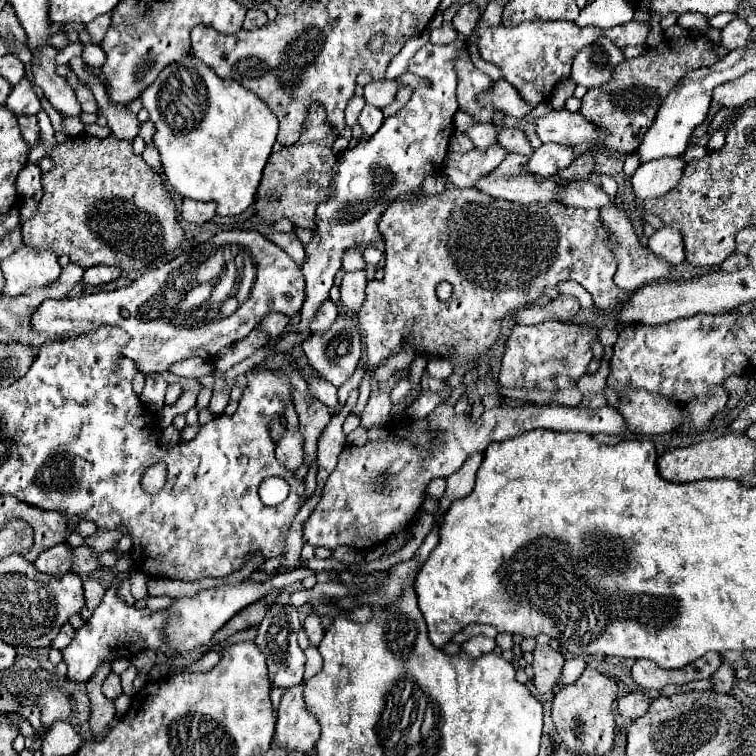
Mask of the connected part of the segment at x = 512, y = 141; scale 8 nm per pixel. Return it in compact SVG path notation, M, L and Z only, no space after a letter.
M502 128L498 134L498 144L502 144L502 148L506 148L508 152L520 152L526 156L532 156L534 152L528 138L518 128Z

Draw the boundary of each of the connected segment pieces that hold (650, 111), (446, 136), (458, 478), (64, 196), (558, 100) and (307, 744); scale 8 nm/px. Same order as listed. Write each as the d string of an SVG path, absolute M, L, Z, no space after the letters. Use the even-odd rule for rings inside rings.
M692 36L680 40L666 38L658 46L648 48L646 54L620 62L608 84L592 88L584 94L580 112L610 134L604 142L606 148L624 154L636 152L646 130L652 126L664 96L678 84L678 80L686 72L710 66L716 60L718 54L706 44L706 40L694 40Z
M456 40L446 46L426 44L410 60L408 72L426 78L428 86L416 88L408 104L394 116L388 116L382 128L370 136L370 140L358 140L356 146L346 148L340 154L334 188L330 198L316 210L316 236L306 246L308 260L302 266L306 280L306 300L302 306L300 332L310 332L310 322L318 306L328 300L328 292L334 284L336 272L342 268L342 252L348 246L370 246L380 240L378 220L382 212L394 200L416 200L422 198L422 182L430 175L442 170L448 154L448 142L454 132L454 114L458 112L456 102L456 68L454 60L464 52L464 40Z
M476 452L464 462L464 466L458 472L454 472L446 478L446 492L438 500L438 516L442 516L454 500L468 496L474 490L474 478L476 478L476 470L478 470L480 462L482 462L482 454Z
M78 134L62 144L56 144L50 152L54 168L42 176L44 196L38 212L22 224L24 244L50 250L56 256L68 256L82 268L110 264L122 270L144 270L156 258L176 250L184 240L184 230L178 224L178 212L172 194L166 190L162 176L134 154L130 140L118 140L116 136L94 138L90 134Z
M568 78L568 80L562 80L562 82L556 86L554 94L552 94L552 100L550 100L552 108L554 108L554 110L560 110L560 108L564 108L566 100L568 100L568 98L574 94L574 88L576 88L576 84L574 84L574 80L572 80L572 78Z
M302 686L286 688L280 708L278 708L278 722L276 732L272 738L272 746L284 748L286 752L312 752L314 744L320 736L318 720L306 710Z

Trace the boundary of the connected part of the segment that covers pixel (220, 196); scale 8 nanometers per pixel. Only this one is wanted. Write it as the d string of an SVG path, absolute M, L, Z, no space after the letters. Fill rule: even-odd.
M186 56L186 60L180 60L178 64L168 64L158 74L158 80L142 92L140 100L154 122L154 144L160 150L164 176L172 190L186 198L218 202L218 216L242 214L254 202L262 170L272 152L272 144L276 142L278 120L270 112L268 104L264 104L264 100L254 96L248 88L242 88L242 84L222 80L210 66L202 66L202 62L194 56Z

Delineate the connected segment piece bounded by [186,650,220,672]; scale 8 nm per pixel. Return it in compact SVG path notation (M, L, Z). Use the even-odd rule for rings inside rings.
M208 652L208 654L204 654L198 662L194 662L194 664L190 664L186 670L190 670L190 672L206 672L206 670L210 670L212 666L216 666L218 664L218 660L220 660L220 652Z

